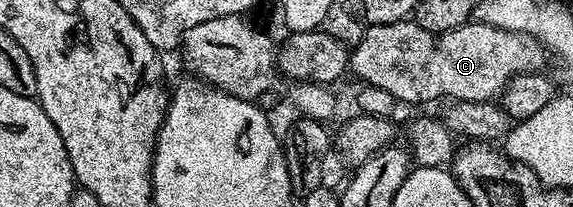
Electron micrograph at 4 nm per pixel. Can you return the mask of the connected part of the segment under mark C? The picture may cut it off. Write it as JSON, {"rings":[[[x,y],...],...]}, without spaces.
{"rings":[[[407,19],[370,25],[366,36],[353,46],[349,72],[355,73],[359,82],[388,91],[398,103],[407,101],[410,105],[422,105],[441,97],[455,101],[488,101],[495,100],[516,75],[543,70],[546,60],[548,54],[543,45],[527,33],[510,32],[483,21],[469,21],[458,29],[433,33],[420,27],[414,19]]]}

